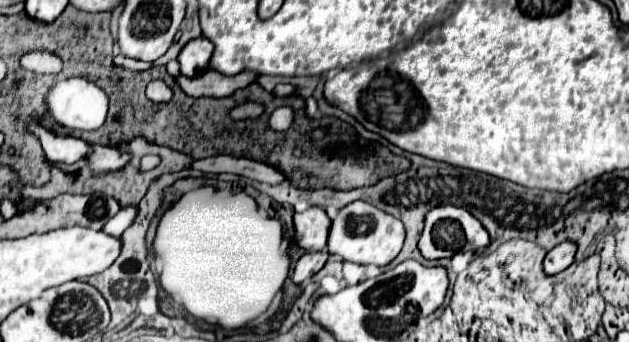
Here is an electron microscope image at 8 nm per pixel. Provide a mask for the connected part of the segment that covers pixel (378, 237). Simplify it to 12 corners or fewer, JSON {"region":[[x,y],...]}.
{"region":[[362,200],[340,210],[330,254],[390,264],[402,222]]}

